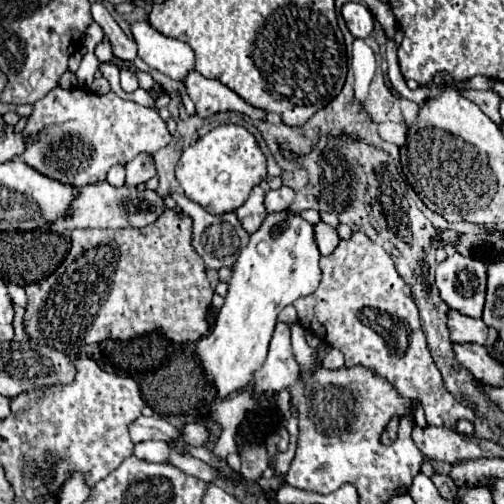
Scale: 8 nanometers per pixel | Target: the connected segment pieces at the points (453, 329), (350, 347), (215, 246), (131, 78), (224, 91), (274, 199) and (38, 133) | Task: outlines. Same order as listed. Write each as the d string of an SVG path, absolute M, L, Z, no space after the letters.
M448 309L448 333L450 339L456 343L478 343L484 345L488 337L488 327L484 325L482 319L474 319L468 315L462 315L456 309Z
M354 231L350 239L340 239L330 255L320 257L322 283L318 289L294 301L298 321L314 331L324 343L344 353L346 365L364 365L394 383L394 387L418 399L424 407L428 425L454 429L460 419L474 421L474 411L462 407L444 387L442 375L426 351L420 329L418 307L410 299L410 289L396 273L392 257L364 233Z
M178 185L170 187L170 197L176 201L176 205L184 213L188 213L192 217L192 221L194 221L194 239L192 239L192 245L194 245L196 253L204 259L204 265L206 267L228 267L228 269L232 269L234 263L236 263L236 259L238 259L238 253L242 251L242 247L246 247L248 237L250 237L248 231L240 225L238 217L234 213L224 213L224 215L212 215L212 213L208 213L198 203L186 199Z
M120 71L120 87L126 91L126 93L132 93L138 89L138 79L134 73L130 71Z
M190 71L186 77L186 93L196 105L196 113L200 117L210 117L222 111L240 111L252 119L266 119L264 109L256 109L240 99L232 89L222 85L216 79L206 79L198 71Z
M282 185L278 191L268 191L268 193L266 193L264 205L266 205L268 213L280 213L280 211L286 211L286 209L292 205L294 195L296 195L294 189Z
M54 87L50 93L46 93L40 101L32 105L32 113L26 119L24 127L24 139L26 139L26 149L20 155L22 161L36 169L38 173L72 185L76 189L84 185L94 185L106 179L106 173L114 165L126 165L140 153L154 153L162 147L166 147L172 141L172 135L166 129L166 123L160 119L156 109L142 107L134 101L118 97L114 91L106 95L96 95L88 89L82 87L72 87L72 89L62 89Z

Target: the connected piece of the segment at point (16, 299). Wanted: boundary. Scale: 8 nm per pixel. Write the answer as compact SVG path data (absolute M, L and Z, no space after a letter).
M6 283L8 287L8 293L10 293L10 299L14 305L20 305L20 307L26 307L26 293L20 285L14 285L14 283Z

